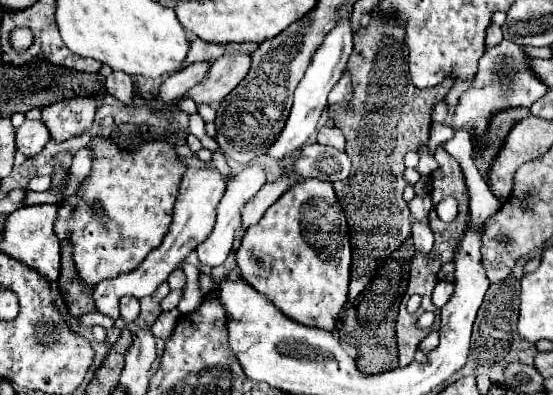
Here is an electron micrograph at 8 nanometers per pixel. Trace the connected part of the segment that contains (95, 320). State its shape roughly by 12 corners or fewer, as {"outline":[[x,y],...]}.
{"outline":[[90,312],[80,316],[78,322],[82,328],[104,326],[112,328],[114,322],[100,314]]}

